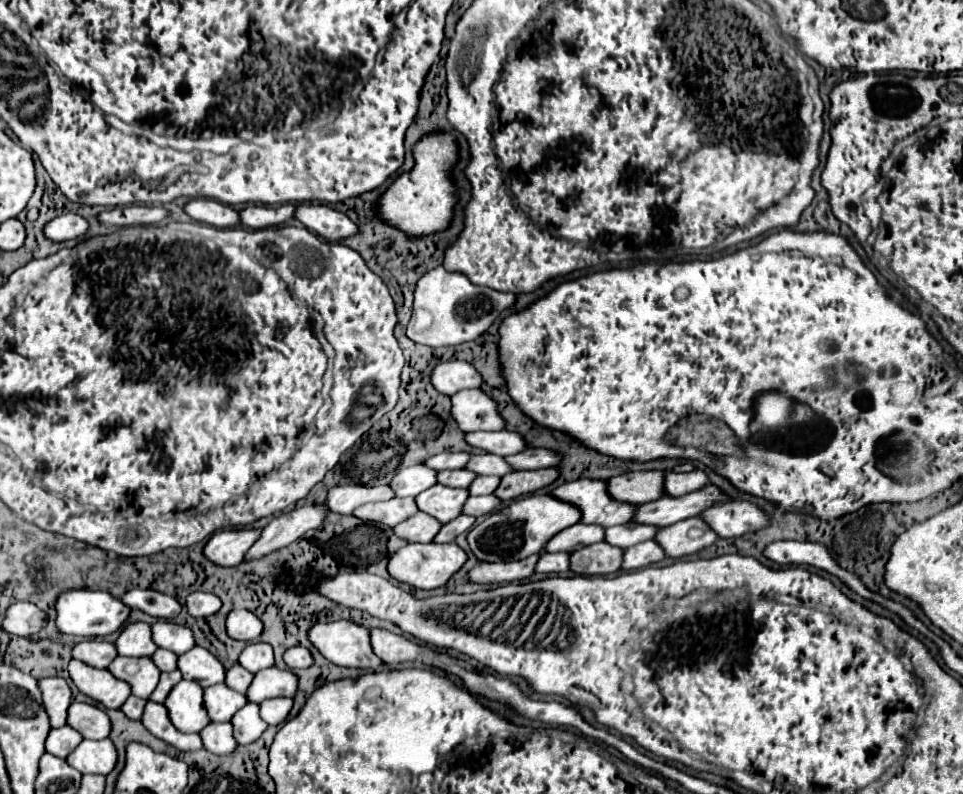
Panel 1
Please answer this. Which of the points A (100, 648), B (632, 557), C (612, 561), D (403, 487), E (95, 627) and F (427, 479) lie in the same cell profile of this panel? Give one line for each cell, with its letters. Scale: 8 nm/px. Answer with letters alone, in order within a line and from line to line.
A
B
C
D F
E

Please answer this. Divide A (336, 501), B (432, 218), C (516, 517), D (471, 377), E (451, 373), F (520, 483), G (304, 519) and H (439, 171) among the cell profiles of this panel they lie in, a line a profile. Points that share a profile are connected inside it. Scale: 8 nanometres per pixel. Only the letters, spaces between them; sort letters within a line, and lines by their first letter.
A
B H
C
D E
F
G

